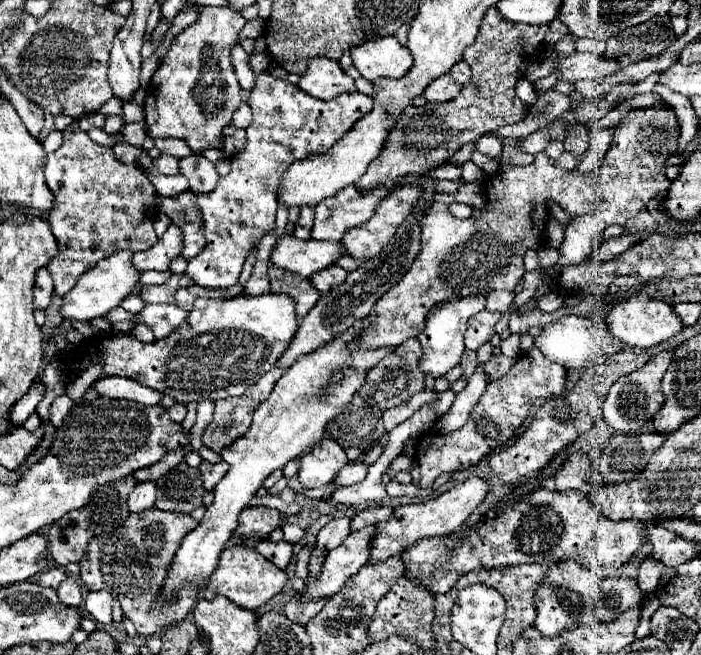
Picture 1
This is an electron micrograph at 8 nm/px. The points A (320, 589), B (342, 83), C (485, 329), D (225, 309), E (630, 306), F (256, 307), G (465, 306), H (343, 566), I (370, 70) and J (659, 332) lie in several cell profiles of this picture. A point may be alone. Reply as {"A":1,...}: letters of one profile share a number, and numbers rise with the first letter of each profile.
{"A":1,"B":2,"C":3,"D":4,"E":5,"F":4,"G":6,"H":1,"I":7,"J":5}

